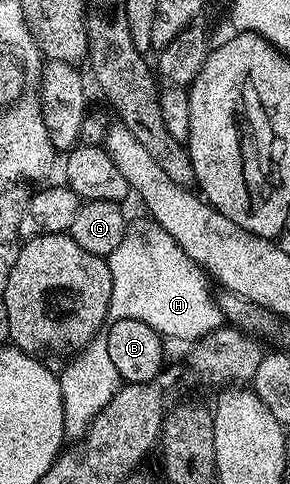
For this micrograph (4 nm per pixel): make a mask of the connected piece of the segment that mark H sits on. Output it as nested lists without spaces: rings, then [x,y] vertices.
[[[152,219],[137,221],[128,226],[123,235],[123,243],[107,258],[111,271],[110,322],[119,319],[139,319],[147,323],[162,338],[174,337],[177,341],[200,342],[202,337],[222,328],[221,306],[209,294],[205,283],[206,274],[159,227]]]

